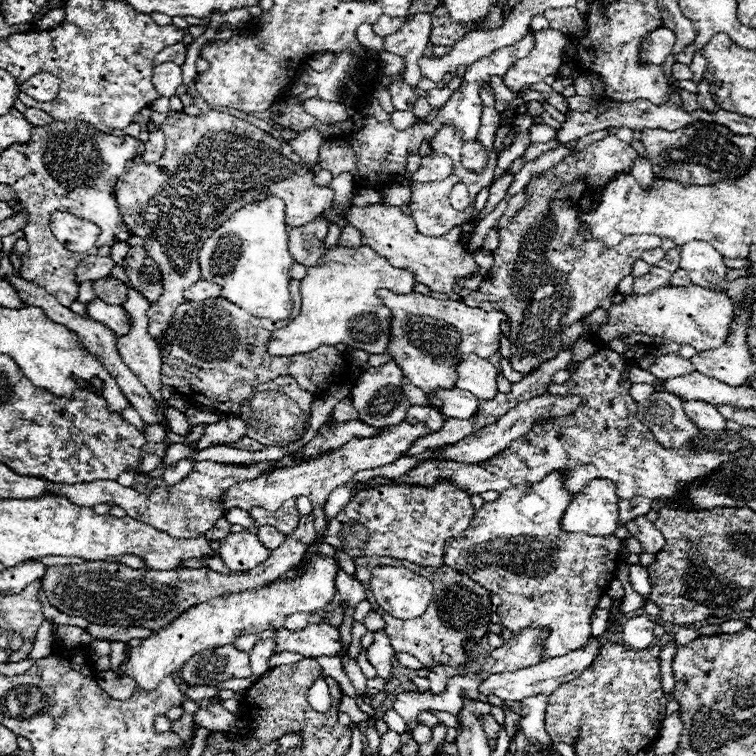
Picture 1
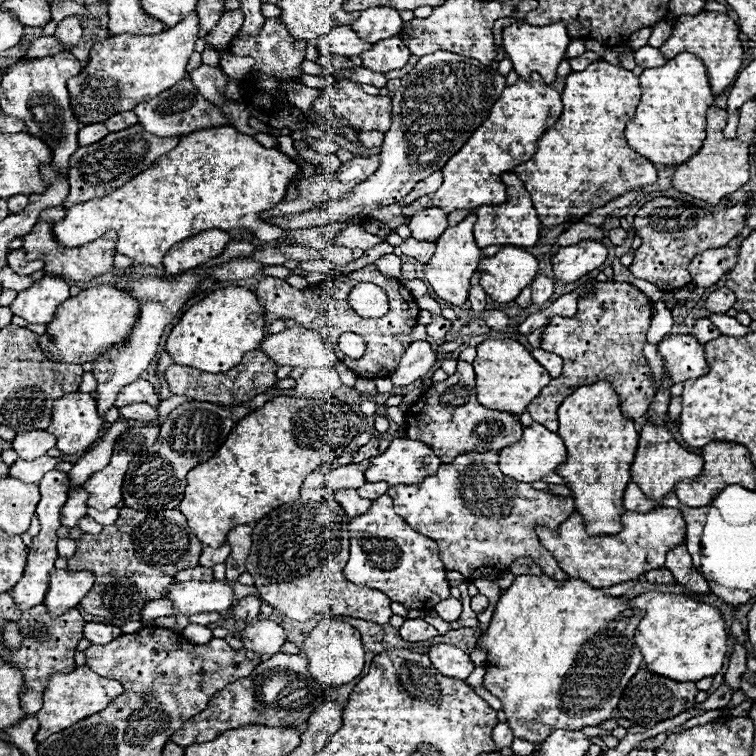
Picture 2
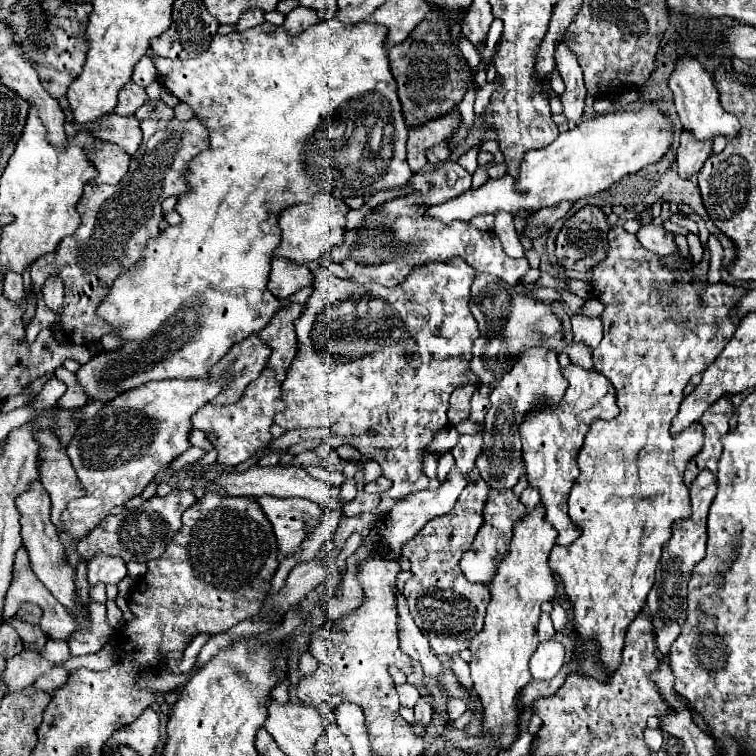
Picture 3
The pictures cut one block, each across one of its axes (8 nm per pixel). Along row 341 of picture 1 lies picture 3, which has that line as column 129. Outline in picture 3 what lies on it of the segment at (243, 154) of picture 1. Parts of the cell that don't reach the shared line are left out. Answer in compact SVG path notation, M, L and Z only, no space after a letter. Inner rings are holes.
M98 140L94 154L90 154L90 162L98 168L96 184L116 184L126 174L130 156L118 144Z

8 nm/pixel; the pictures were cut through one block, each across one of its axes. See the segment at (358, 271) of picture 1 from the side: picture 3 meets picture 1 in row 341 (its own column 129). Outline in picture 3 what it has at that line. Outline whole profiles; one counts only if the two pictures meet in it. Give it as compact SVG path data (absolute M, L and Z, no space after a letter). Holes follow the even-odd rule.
M336 16L330 20L320 20L318 24L310 26L308 30L304 30L300 36L290 38L280 26L274 26L270 22L264 22L256 28L250 28L246 32L230 32L226 36L216 34L210 48L206 52L202 52L196 58L190 60L170 60L170 58L158 58L154 56L156 62L156 70L158 70L158 82L162 82L172 94L176 94L180 100L188 102L194 110L194 114L198 114L198 118L204 122L204 126L208 126L210 130L210 146L208 150L204 150L202 154L194 156L186 178L192 186L190 194L184 194L182 198L178 198L176 204L176 212L182 216L182 222L178 226L168 226L164 232L160 232L158 238L150 240L146 250L142 252L142 258L124 274L120 274L112 288L108 290L106 298L102 300L102 304L98 306L96 314L100 320L104 320L106 324L110 324L114 328L114 336L120 338L122 346L116 350L108 350L102 352L94 358L90 358L86 364L82 364L76 372L76 382L82 386L84 394L90 400L100 400L100 402L110 402L114 400L118 394L138 388L146 382L152 380L164 380L164 378L192 378L192 376L206 376L210 372L210 368L230 350L232 344L242 342L242 338L246 338L246 334L252 332L260 332L270 318L274 316L274 312L280 308L280 300L274 298L274 294L270 294L270 290L266 288L268 284L268 274L270 274L270 258L274 254L274 248L280 242L280 230L276 226L276 216L278 210L290 206L290 204L302 204L308 202L316 192L326 192L326 194L334 194L336 198L350 198L350 196L372 196L380 190L388 190L388 188L402 188L404 184L408 184L412 172L410 166L406 162L406 138L408 138L408 130L400 112L400 102L398 102L398 94L396 94L396 80L392 76L390 70L390 60L388 60L388 50L386 50L386 36L388 36L388 28L374 24L374 22L358 22L358 24L344 24L340 22ZM372 92L386 92L386 98L382 98L382 106L376 110L376 120L380 120L384 124L384 136L380 142L380 148L376 148L376 156L370 160L360 160L358 166L342 166L334 160L332 152L342 148L344 144L324 144L326 140L334 140L334 142L342 142L346 140L344 128L342 124L346 124L346 120L352 118L354 112L358 112L360 108L366 108L364 104L372 102L372 100L380 100L380 96L368 96Z

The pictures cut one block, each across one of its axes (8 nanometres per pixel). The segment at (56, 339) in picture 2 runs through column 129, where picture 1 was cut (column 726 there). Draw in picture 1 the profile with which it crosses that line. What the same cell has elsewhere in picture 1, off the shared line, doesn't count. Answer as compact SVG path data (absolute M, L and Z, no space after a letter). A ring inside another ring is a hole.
M664 286L662 290L654 290L654 294L646 296L628 296L622 304L614 304L608 308L608 322L600 328L598 336L594 336L594 342L598 348L604 348L604 342L628 336L630 332L644 334L654 344L690 344L698 352L712 350L724 344L726 334L730 330L734 318L734 304L724 292L716 290L702 290L702 286Z

